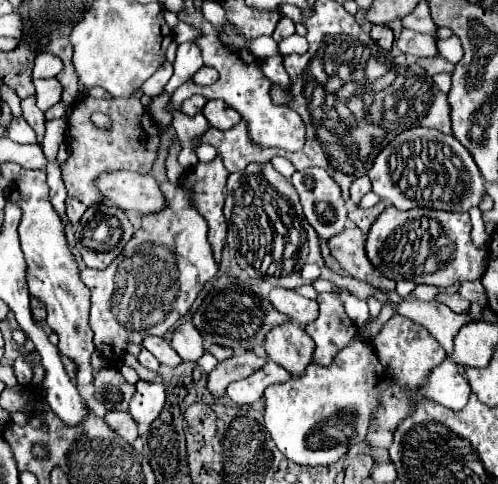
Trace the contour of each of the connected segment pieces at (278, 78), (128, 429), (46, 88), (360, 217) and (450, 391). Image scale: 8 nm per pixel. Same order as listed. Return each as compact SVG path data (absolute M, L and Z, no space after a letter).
M278 55L271 56L261 61L261 69L273 83L277 83L279 87L291 87L291 79L283 67L282 58Z
M111 411L105 415L107 425L125 441L133 443L137 439L137 423L133 421L133 417L129 413L119 413L119 411Z
M56 78L36 79L33 81L36 104L44 113L61 100L63 88Z
M379 201L379 203L377 203L375 207L371 207L371 209L359 209L359 207L355 207L355 209L349 213L349 219L351 219L363 233L367 233L383 209L385 209L385 201Z
M445 359L439 367L435 367L435 371L431 371L427 383L421 389L421 395L453 411L461 411L469 401L471 387L459 367Z

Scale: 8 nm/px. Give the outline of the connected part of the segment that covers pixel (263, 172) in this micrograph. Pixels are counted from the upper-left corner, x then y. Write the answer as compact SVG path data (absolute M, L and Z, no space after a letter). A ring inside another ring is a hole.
M251 163L243 171L229 175L225 221L227 245L235 253L239 267L249 277L267 281L273 287L297 289L305 285L301 279L301 267L305 263L317 263L325 279L333 275L333 271L323 263L319 237L303 215L295 187L291 181L283 179L283 175L279 175L271 163ZM289 253L291 261L287 261Z

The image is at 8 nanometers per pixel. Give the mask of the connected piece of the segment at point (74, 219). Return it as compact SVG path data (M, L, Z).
M67 199L67 219L73 223L73 225L77 225L79 223L79 219L81 219L81 215L85 213L85 209L87 207L83 207L81 203L77 203L77 199Z

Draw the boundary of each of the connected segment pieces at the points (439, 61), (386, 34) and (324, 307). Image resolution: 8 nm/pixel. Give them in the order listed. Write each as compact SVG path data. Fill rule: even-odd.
M440 56L434 58L418 58L417 62L429 76L443 72L452 73L455 68L453 64Z
M371 25L371 39L387 51L391 51L393 47L393 31L387 25Z
M321 293L317 297L317 303L319 303L319 317L313 323L309 323L305 331L317 343L313 355L315 363L327 365L335 359L335 355L343 347L349 345L349 341L357 331L357 325L353 325L351 319L347 319L347 313L343 311L343 303L339 303L335 295Z

